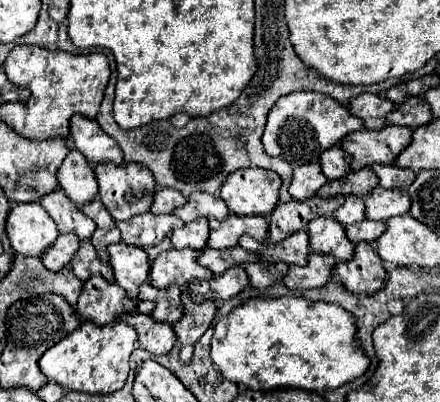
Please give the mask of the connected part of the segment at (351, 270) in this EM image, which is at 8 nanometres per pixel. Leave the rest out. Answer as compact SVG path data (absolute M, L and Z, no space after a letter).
M358 243L350 261L342 261L334 267L334 275L340 277L342 285L352 293L372 295L386 283L386 271L374 247L370 243Z

